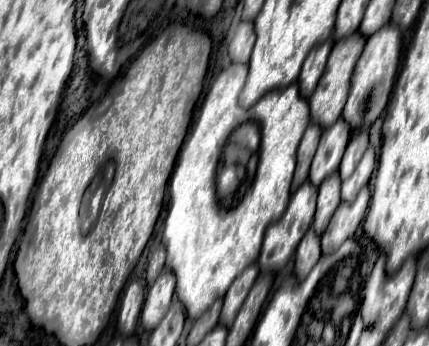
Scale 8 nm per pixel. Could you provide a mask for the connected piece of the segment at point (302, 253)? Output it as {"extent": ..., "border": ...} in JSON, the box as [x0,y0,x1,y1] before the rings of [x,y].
{"extent":[294,229,322,283],"border":[[[310,229],[304,235],[304,241],[300,241],[300,245],[296,249],[294,271],[296,271],[298,283],[306,279],[306,275],[312,271],[312,267],[318,263],[320,257],[322,257],[322,253],[320,253],[320,237]]]}

